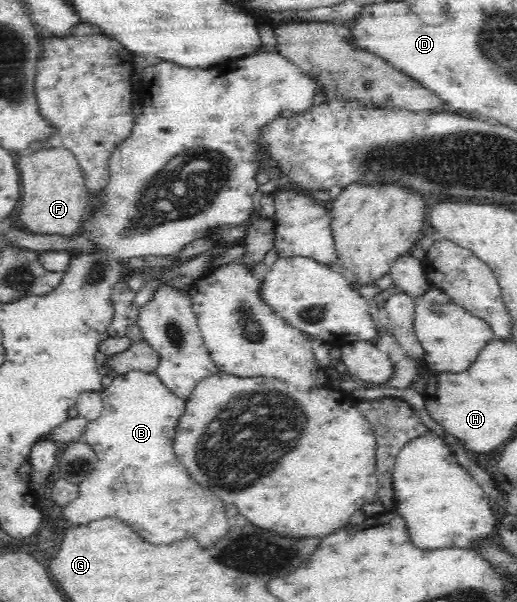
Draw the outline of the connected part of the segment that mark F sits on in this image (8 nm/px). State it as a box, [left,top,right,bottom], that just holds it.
[16,147,88,236]

